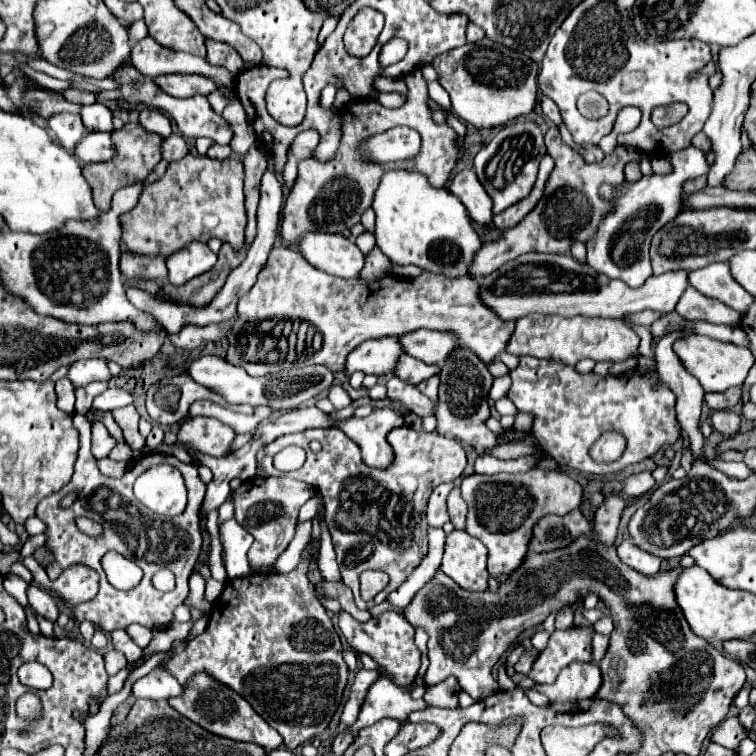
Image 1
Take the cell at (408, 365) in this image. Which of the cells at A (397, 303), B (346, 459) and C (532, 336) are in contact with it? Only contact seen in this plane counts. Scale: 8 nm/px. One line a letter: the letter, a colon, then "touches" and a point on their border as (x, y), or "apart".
A: apart
B: apart
C: apart

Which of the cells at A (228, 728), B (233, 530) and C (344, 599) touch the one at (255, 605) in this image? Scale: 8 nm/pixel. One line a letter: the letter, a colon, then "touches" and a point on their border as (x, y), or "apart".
A: touches (243, 698)
B: touches (241, 577)
C: touches (315, 589)

